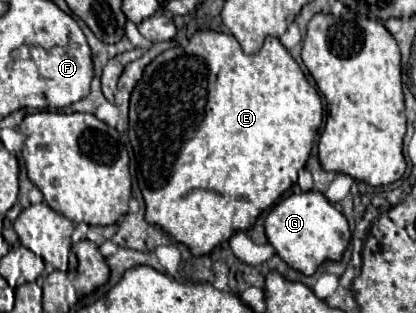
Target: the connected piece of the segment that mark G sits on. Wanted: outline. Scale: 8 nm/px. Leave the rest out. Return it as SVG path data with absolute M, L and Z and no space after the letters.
M315 190L291 194L279 200L265 220L265 232L275 252L289 266L301 270L307 276L315 274L315 270L325 260L339 260L351 240L351 230L343 212L337 210L335 204L325 198L325 194Z

